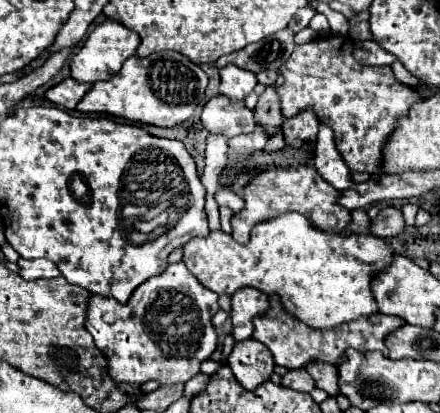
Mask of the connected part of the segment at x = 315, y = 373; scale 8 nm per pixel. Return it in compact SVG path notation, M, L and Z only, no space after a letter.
M308 363L308 367L304 367L316 381L316 387L324 389L326 393L330 393L330 397L338 395L338 375L336 375L336 365L330 363Z

